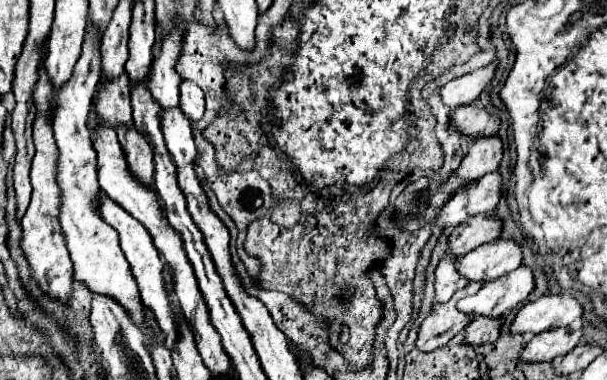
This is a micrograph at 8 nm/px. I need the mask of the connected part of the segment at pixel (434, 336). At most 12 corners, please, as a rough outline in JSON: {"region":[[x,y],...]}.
{"region":[[475,281],[433,307],[421,323],[419,351],[447,345],[471,323],[457,301],[475,295]]}

